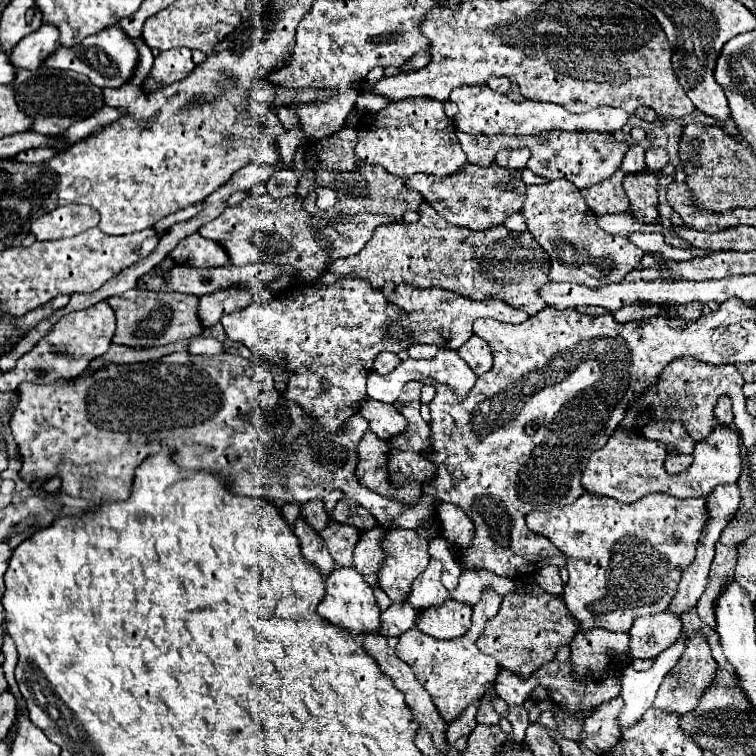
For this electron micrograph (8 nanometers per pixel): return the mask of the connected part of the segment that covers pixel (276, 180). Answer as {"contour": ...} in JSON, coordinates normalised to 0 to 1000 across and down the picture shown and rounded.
{"contour":[[[372,225],[372,228],[361,230],[361,233],[353,238],[353,254],[356,254],[361,262],[377,262],[377,259],[390,257],[393,241],[396,241],[396,235],[390,233],[388,225]]]}

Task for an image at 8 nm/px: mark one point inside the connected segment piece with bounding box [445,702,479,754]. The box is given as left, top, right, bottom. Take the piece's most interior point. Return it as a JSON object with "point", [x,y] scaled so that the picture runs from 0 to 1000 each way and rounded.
{"point":[603,975]}

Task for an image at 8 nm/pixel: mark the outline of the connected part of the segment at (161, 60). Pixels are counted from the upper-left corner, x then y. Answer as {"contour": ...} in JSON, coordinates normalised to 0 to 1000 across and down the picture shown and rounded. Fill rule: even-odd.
{"contour":[[[231,63],[216,69],[213,74],[205,77],[194,106],[189,108],[189,119],[202,122],[226,108],[238,107],[247,102],[258,87],[254,67],[249,63]]]}

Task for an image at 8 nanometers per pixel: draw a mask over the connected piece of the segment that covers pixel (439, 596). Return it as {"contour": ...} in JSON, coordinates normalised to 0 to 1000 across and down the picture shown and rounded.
{"contour":[[[570,738],[565,754],[546,770],[546,778],[538,794],[552,810],[560,810],[567,802],[581,802],[594,794],[594,783],[583,772],[583,759],[586,759],[586,743],[578,738]]]}

